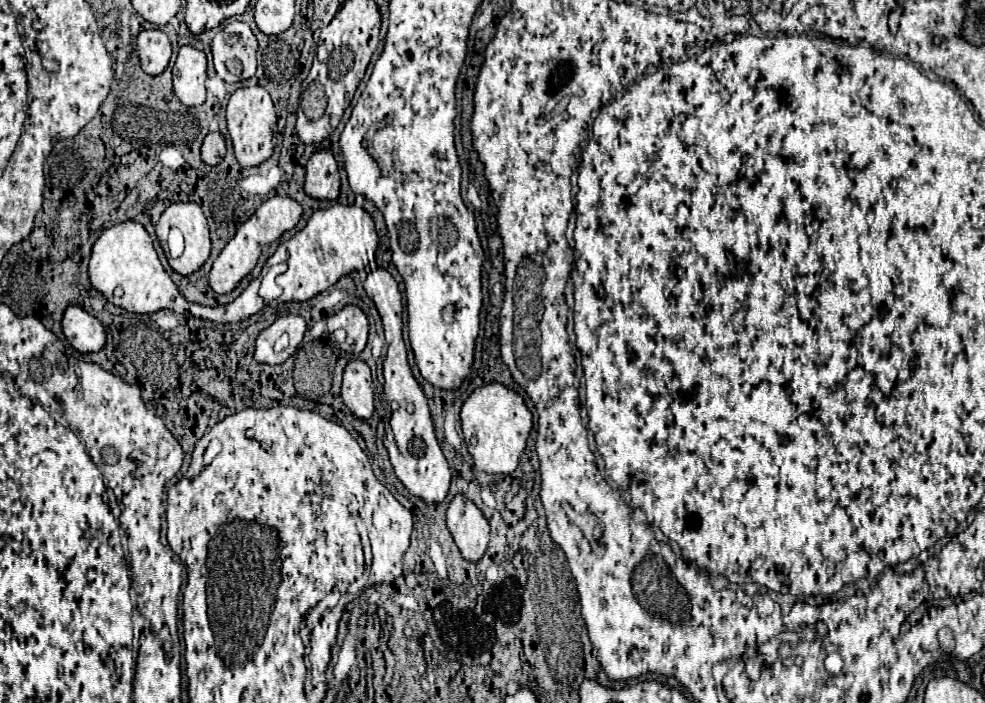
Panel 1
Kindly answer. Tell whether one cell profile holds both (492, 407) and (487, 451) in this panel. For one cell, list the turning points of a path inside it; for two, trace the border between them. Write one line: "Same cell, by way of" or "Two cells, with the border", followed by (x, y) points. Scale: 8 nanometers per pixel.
Same cell, by way of (493, 429)

